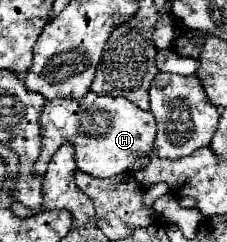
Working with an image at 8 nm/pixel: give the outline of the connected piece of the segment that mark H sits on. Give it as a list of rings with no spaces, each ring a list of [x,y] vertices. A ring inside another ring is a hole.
[[[88,91],[82,99],[48,101],[48,105],[44,105],[42,109],[42,153],[36,163],[36,173],[38,175],[46,173],[46,165],[50,157],[58,151],[58,147],[64,141],[72,141],[72,145],[76,147],[76,165],[80,171],[90,173],[94,177],[112,177],[118,173],[126,173],[136,161],[142,161],[142,159],[150,161],[156,157],[154,155],[154,133],[156,133],[154,115],[150,111],[140,109],[126,97],[110,97],[110,95],[98,95],[94,91]]]

